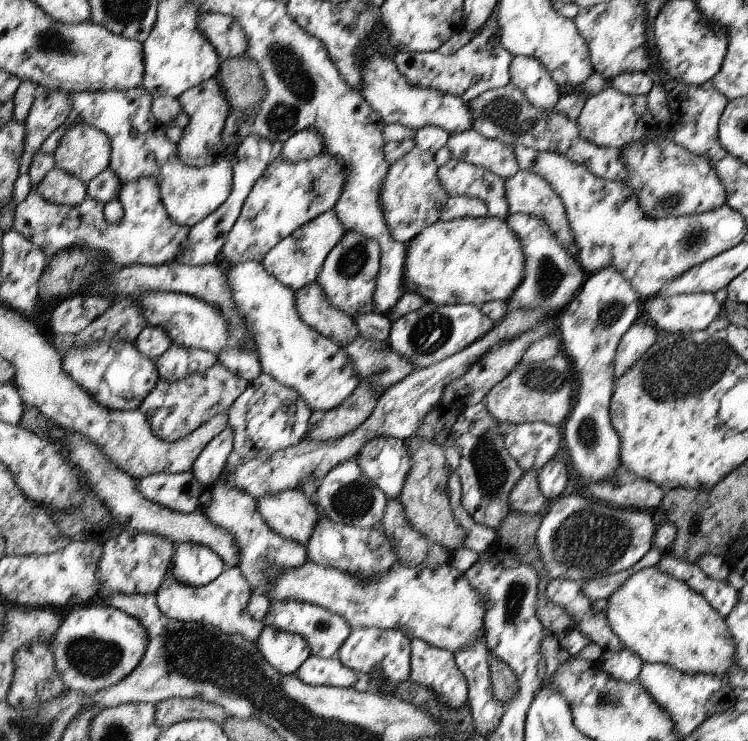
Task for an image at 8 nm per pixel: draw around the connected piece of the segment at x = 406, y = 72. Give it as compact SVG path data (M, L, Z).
M498 4L494 6L490 18L482 30L465 46L452 55L434 52L398 52L393 58L402 76L409 84L418 88L432 88L444 94L461 98L468 104L477 96L490 89L499 89L510 83L510 64L514 58L501 42L500 24L498 24Z

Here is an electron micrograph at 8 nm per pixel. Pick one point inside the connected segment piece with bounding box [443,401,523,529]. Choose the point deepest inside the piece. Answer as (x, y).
(474, 449)

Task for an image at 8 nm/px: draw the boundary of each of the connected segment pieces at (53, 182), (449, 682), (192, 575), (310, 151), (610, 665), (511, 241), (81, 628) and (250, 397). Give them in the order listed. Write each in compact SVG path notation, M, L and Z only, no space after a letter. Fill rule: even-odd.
M55 166L40 180L36 192L54 204L76 208L87 196L87 185Z
M422 639L411 640L410 680L422 687L429 688L436 698L446 704L446 708L458 710L468 702L468 684L466 677L460 672L454 653L430 646Z
M182 543L174 548L172 576L188 586L200 587L210 584L225 570L225 562L207 546Z
M306 128L296 132L284 144L284 150L280 157L288 162L298 162L298 160L308 160L318 156L324 150L324 138L320 132L314 128Z
M607 648L603 654L602 668L607 672L607 676L612 676L612 680L620 682L636 681L645 663L637 654L626 648L620 652L612 652Z
M462 217L451 221L438 220L424 228L407 243L404 262L404 290L420 294L424 300L437 305L468 304L481 306L488 301L506 301L524 280L526 258L518 236L508 228L506 220L496 217Z
M100 600L79 605L61 620L61 626L49 643L57 674L72 691L94 695L113 687L132 674L145 658L149 634L145 625L129 613Z
M262 372L258 379L249 382L249 388L242 392L240 398L232 403L227 410L229 427L232 428L233 456L237 460L252 460L261 456L272 456L278 451L285 451L290 446L297 445L306 438L308 426L310 426L311 408L294 388L290 388L276 380L270 374Z

